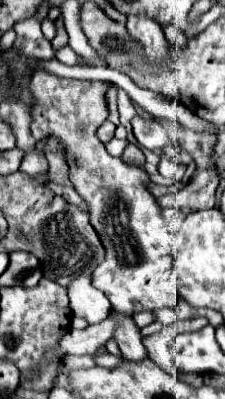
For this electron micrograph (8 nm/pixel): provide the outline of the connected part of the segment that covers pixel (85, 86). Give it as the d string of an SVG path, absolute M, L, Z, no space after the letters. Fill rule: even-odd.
M35 70L31 92L35 96L31 132L37 140L59 136L63 140L63 152L75 158L71 182L89 204L91 224L107 252L105 260L93 272L93 286L107 294L117 312L127 316L143 310L175 308L179 292L177 286L171 284L173 258L169 234L161 208L147 190L149 176L145 170L131 168L119 158L109 156L95 136L95 130L107 120L107 82L69 80L45 70Z

